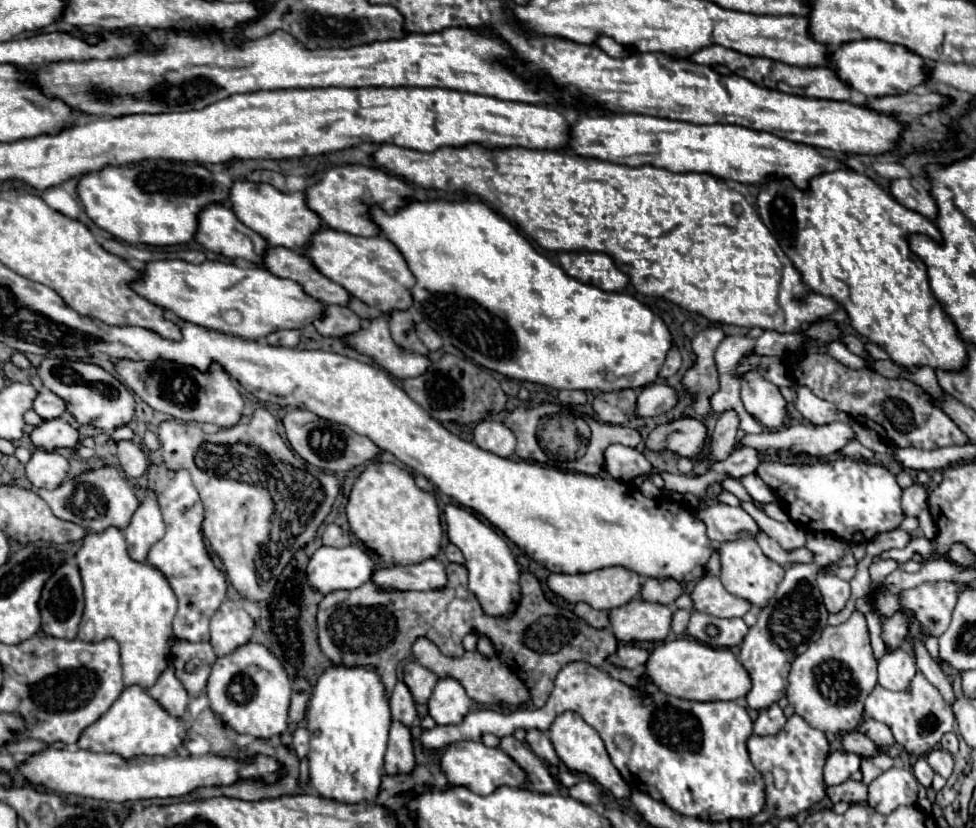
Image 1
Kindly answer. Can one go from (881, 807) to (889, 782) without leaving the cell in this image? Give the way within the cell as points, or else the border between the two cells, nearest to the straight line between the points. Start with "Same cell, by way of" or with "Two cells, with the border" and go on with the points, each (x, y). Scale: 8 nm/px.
Same cell, by way of (882, 807)

